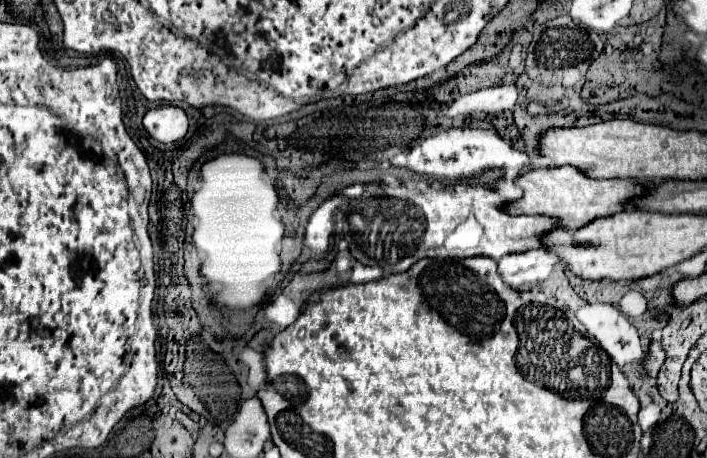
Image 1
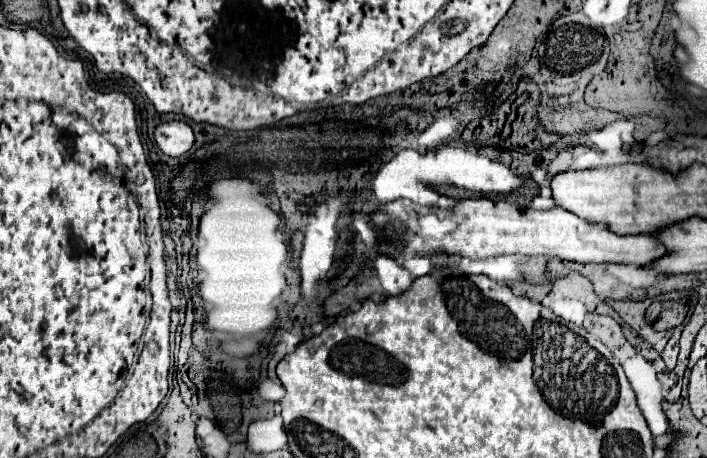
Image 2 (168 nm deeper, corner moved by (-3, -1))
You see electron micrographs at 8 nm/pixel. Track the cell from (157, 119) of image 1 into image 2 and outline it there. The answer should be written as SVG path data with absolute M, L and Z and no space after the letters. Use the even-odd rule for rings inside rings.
M174 120L174 122L164 122L156 128L154 132L154 140L158 144L158 148L166 154L166 156L182 156L184 152L188 152L194 144L194 132L192 128L182 122L182 120Z

